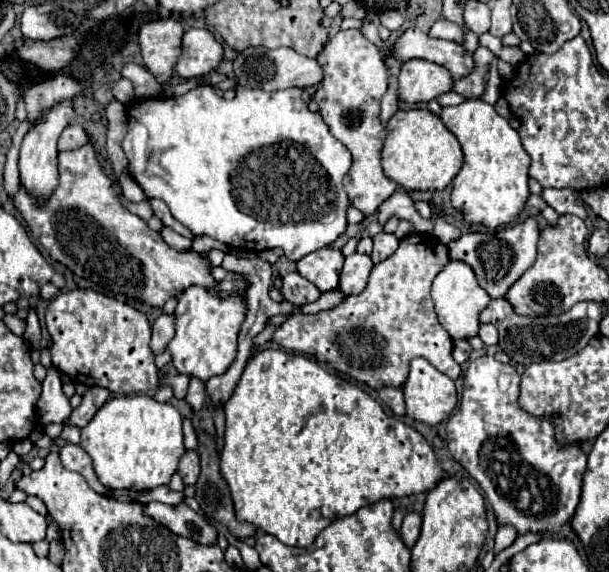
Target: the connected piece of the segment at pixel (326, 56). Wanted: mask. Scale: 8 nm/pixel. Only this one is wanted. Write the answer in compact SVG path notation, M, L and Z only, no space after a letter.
M357 29L339 31L327 41L323 51L317 57L317 63L323 69L323 81L319 83L313 99L319 105L319 111L329 125L329 131L339 139L353 155L353 165L343 177L343 187L349 195L353 207L363 211L363 215L373 215L383 201L387 201L397 185L387 179L381 169L381 147L385 139L385 125L379 119L381 97L387 91L387 67L381 57L381 51L365 39Z

